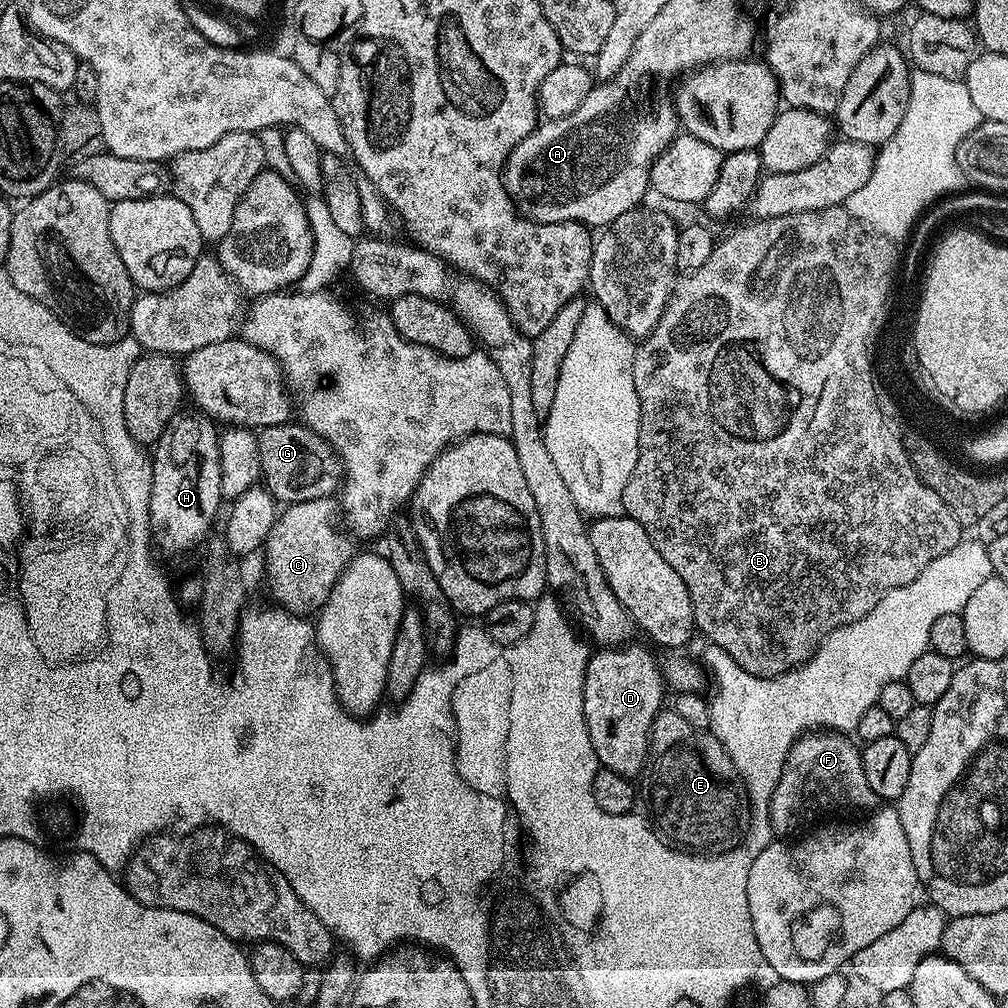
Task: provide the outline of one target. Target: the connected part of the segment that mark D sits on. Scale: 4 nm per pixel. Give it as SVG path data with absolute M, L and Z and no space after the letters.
M637 642L623 646L604 646L588 657L584 674L584 717L594 746L594 754L600 768L608 768L614 774L636 778L645 771L648 762L648 741L652 738L652 723L662 710L660 704L666 693L666 681L661 665L656 665L656 656L651 647L643 648Z

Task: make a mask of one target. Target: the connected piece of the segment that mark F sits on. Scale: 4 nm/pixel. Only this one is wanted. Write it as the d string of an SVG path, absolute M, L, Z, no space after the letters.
M827 730L805 733L792 745L787 761L784 763L782 777L776 783L771 802L768 804L768 817L775 835L792 833L800 824L819 813L828 811L832 804L848 803L853 804L856 808L868 808L867 810L877 807L878 801L874 790L870 790L870 782L866 782L861 749L855 748L855 746L857 747L847 735Z

